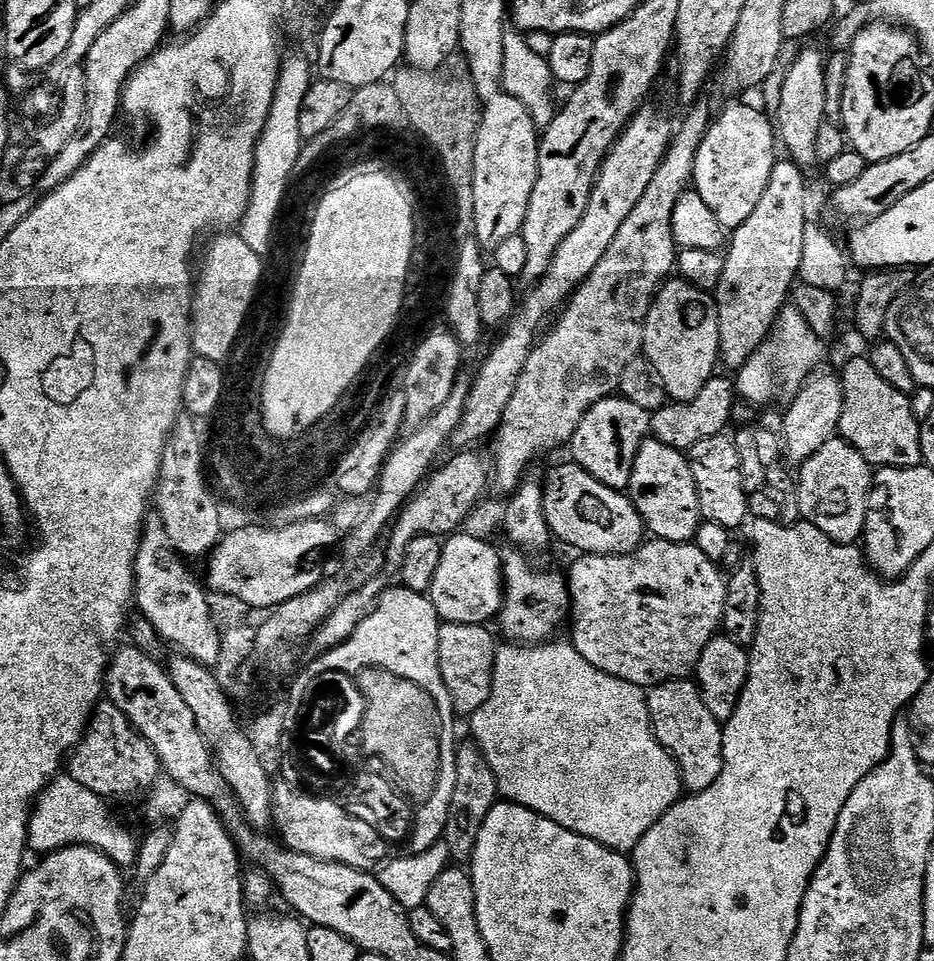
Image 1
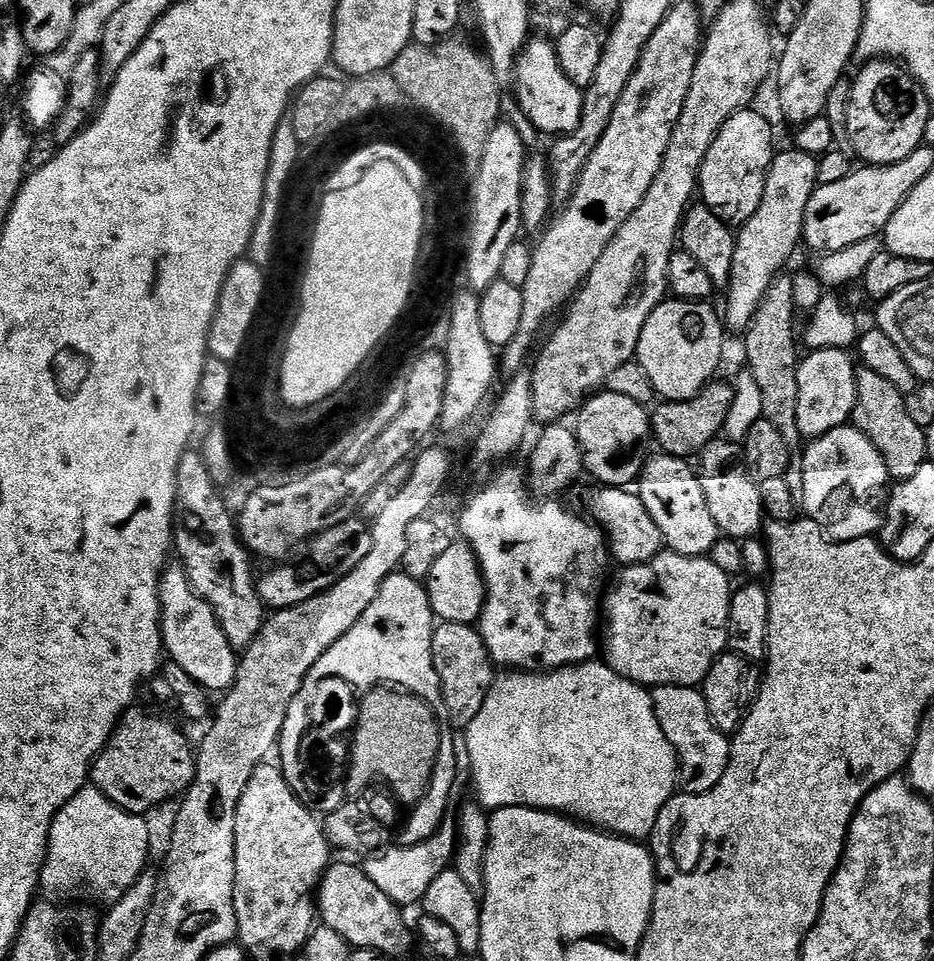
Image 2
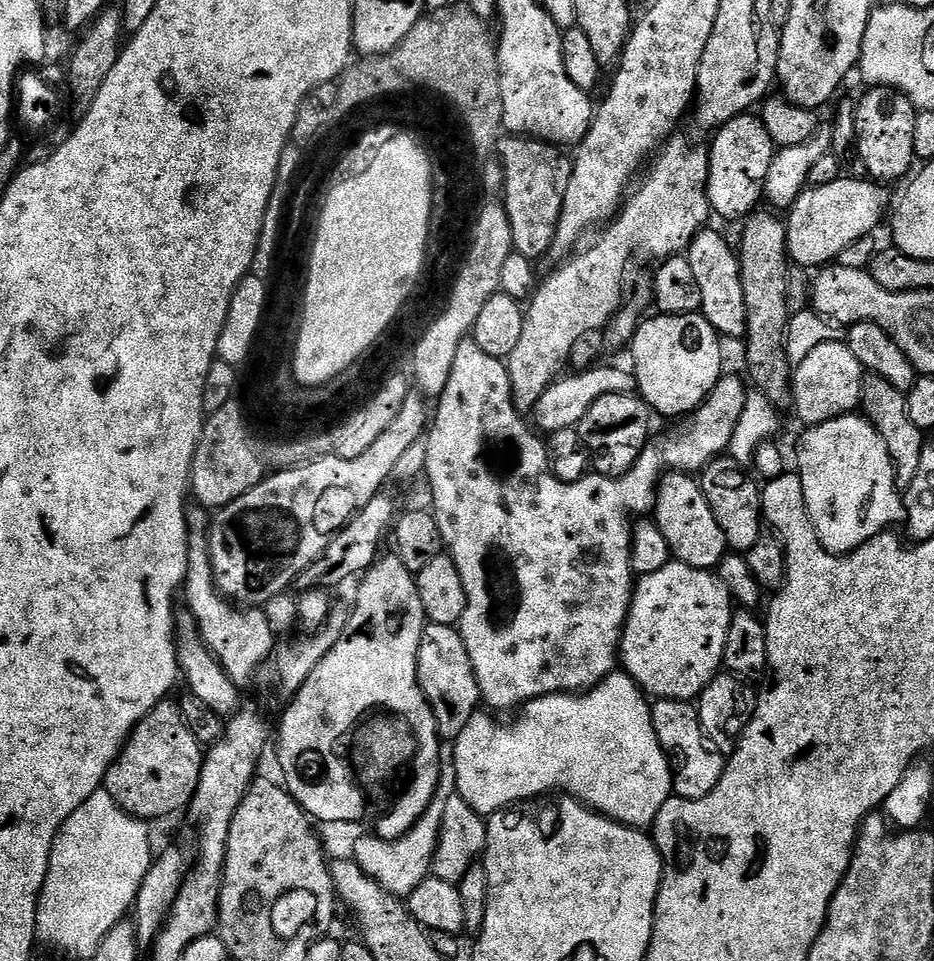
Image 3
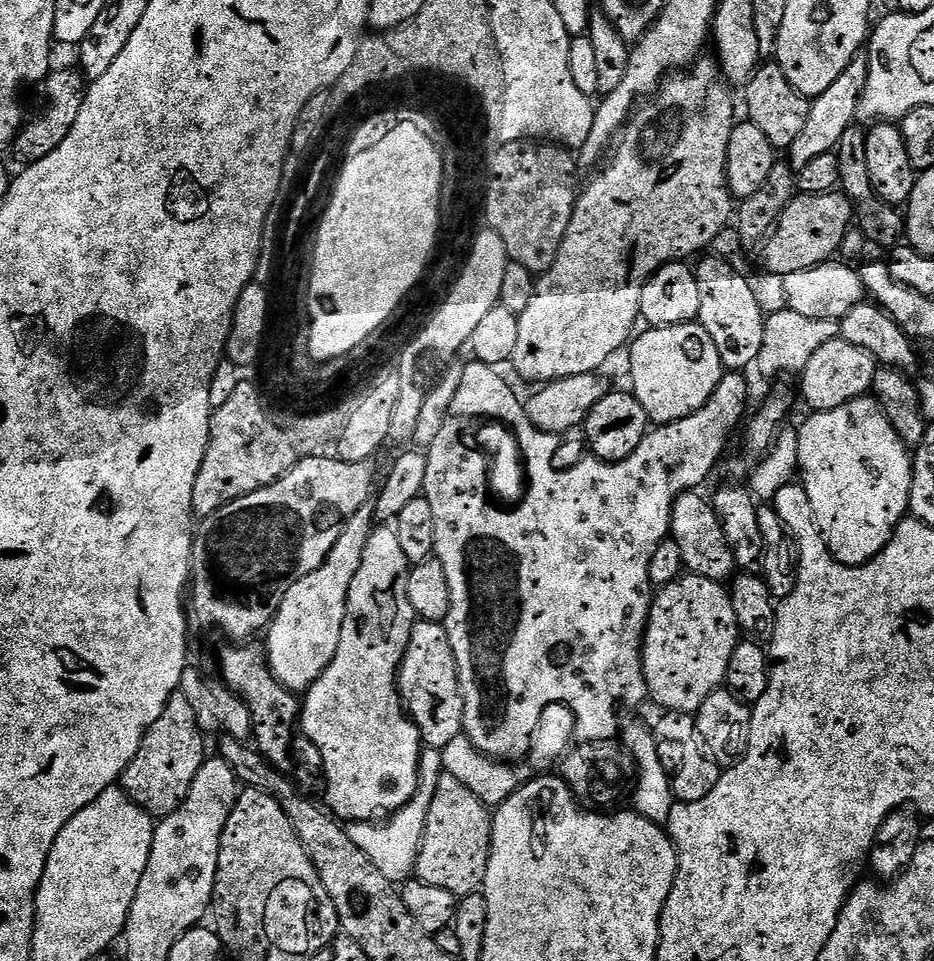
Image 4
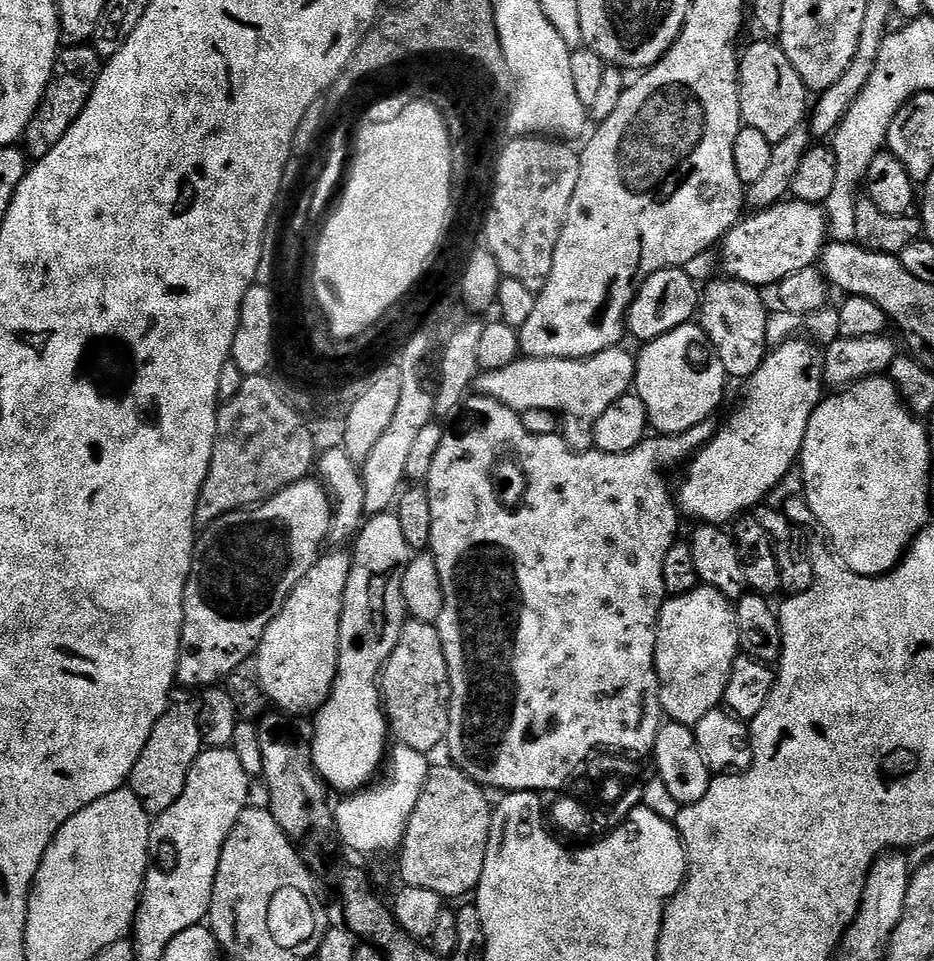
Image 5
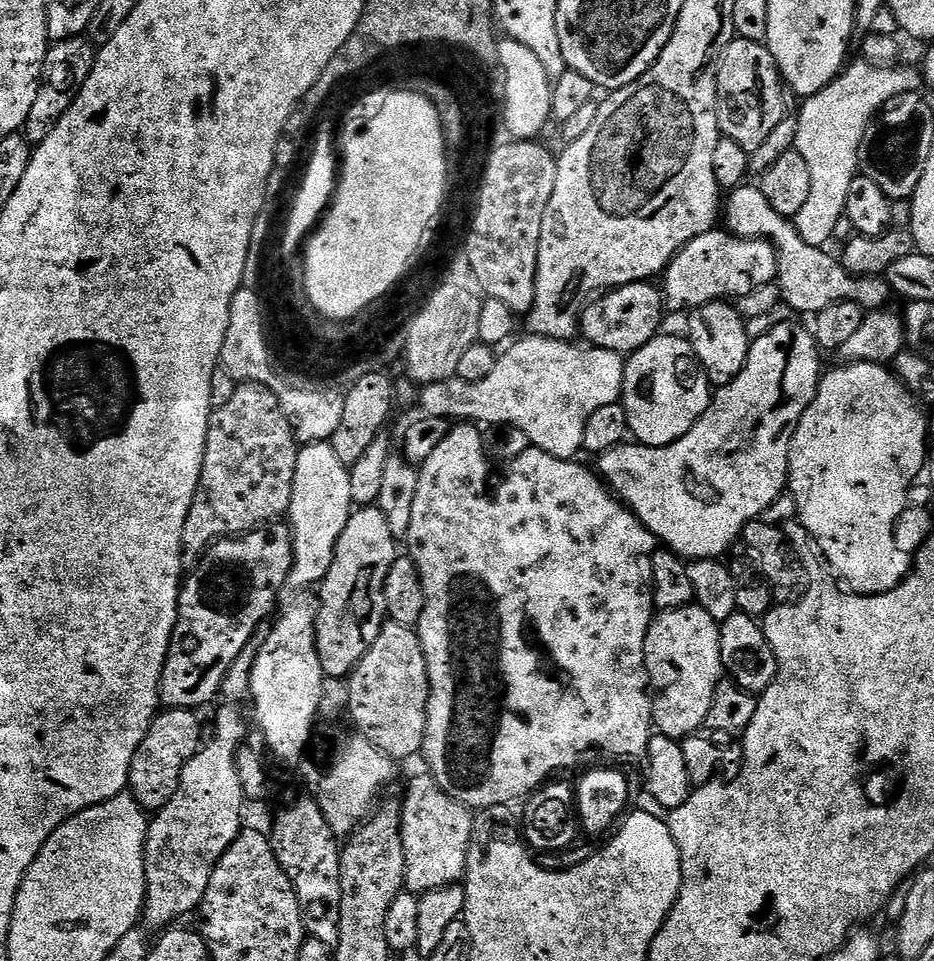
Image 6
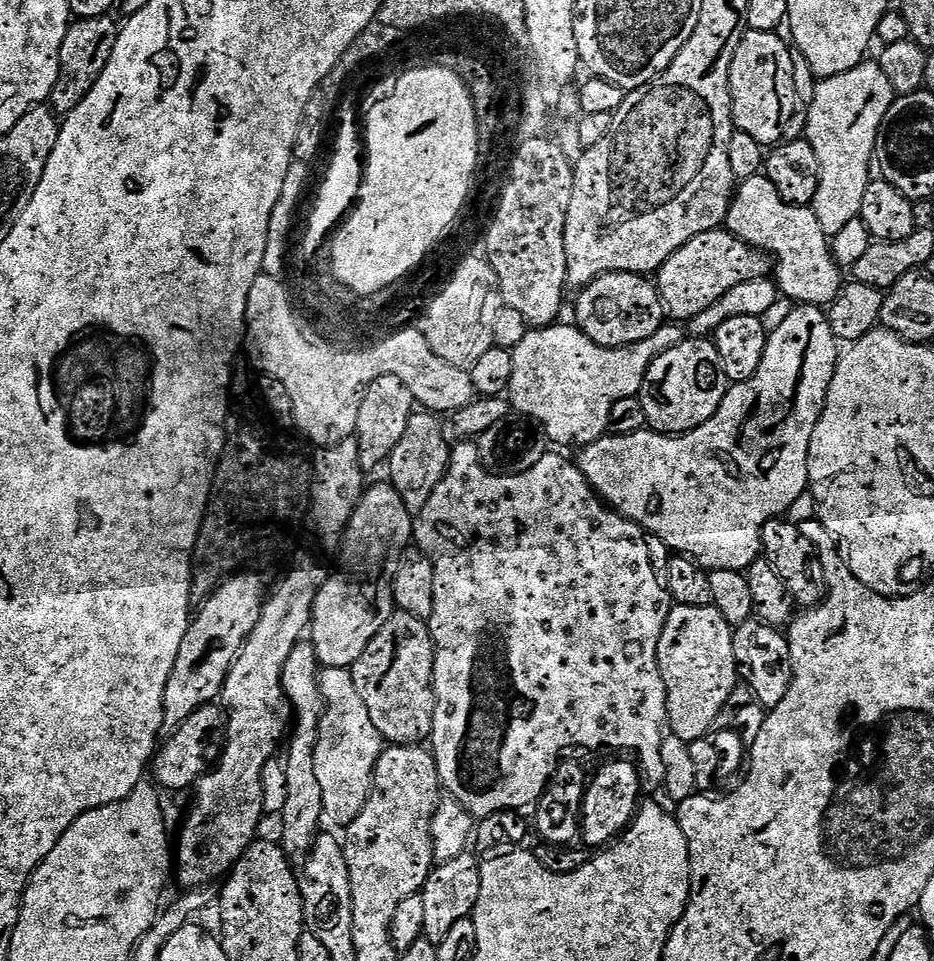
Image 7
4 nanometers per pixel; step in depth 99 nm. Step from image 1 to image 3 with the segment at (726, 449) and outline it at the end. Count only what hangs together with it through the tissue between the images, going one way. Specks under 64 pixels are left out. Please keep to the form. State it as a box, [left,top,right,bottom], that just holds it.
[698,454,766,554]

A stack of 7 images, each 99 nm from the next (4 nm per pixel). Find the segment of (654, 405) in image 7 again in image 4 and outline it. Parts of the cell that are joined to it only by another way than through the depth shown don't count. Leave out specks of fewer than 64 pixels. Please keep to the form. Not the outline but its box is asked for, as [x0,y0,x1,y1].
[628,322,726,426]

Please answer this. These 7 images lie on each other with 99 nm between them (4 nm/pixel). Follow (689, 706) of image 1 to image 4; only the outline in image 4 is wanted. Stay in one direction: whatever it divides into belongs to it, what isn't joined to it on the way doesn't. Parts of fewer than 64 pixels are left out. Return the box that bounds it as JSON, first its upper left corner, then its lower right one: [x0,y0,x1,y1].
[654,712,721,803]

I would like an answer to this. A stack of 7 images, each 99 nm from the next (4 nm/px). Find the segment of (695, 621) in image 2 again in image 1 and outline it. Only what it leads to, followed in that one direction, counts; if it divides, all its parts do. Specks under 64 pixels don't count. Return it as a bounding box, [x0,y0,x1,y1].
[566,538,728,690]

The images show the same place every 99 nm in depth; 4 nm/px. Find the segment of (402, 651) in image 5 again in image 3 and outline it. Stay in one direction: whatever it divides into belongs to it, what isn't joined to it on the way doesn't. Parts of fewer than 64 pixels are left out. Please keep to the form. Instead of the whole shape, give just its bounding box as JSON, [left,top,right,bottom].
[418,623,482,742]

